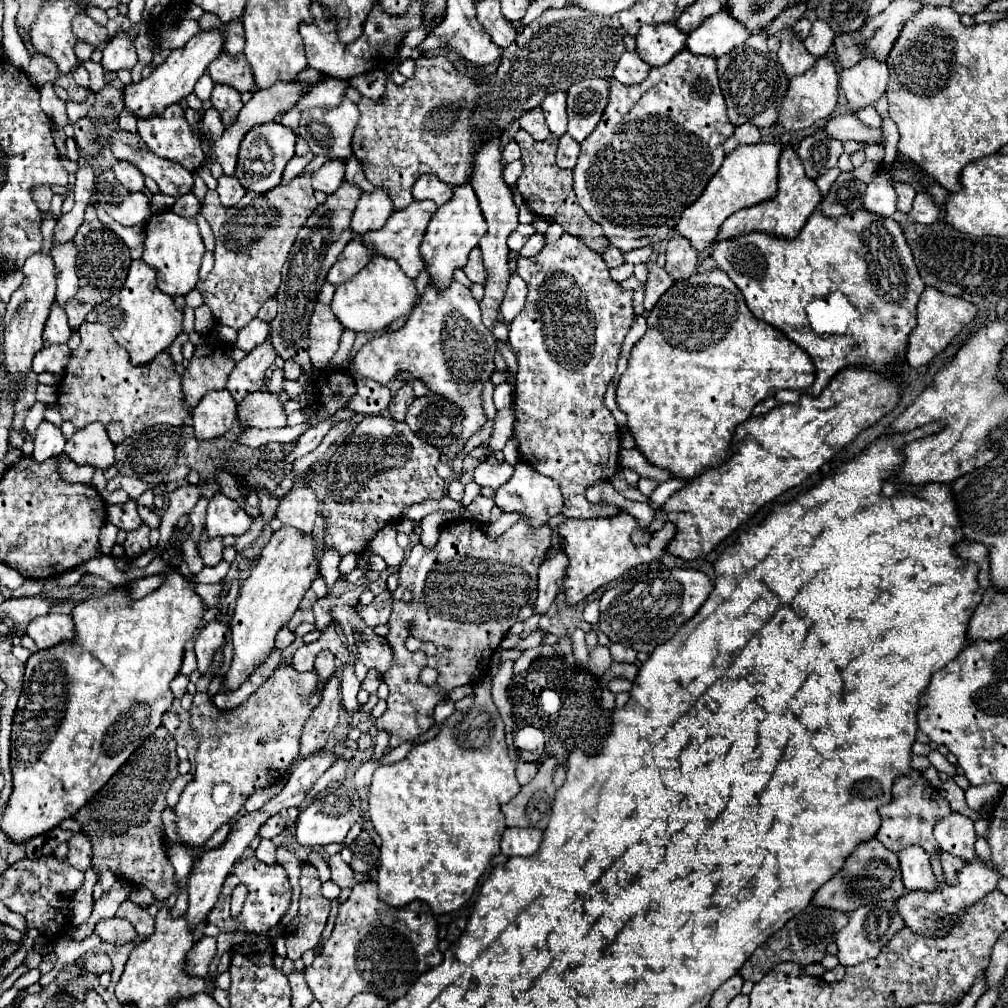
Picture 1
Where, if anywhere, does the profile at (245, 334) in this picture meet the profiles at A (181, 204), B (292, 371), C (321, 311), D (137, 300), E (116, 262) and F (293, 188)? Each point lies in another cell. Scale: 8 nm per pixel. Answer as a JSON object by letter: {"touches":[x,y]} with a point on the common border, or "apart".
{"A":"apart","B":"apart","C":"apart","D":"apart","E":"apart","F":{"touches":[247,323]}}

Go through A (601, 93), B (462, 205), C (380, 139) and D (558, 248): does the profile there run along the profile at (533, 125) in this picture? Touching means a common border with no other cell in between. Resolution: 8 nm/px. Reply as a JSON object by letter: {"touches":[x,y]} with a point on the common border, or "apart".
{"A":"apart","B":"apart","C":{"touches":[528,110]},"D":"apart"}

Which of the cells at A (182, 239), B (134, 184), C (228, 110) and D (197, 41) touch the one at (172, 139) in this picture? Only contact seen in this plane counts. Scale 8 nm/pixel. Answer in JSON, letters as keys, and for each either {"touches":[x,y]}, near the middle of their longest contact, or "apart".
{"A":"apart","B":"apart","C":"apart","D":{"touches":[159,113]}}

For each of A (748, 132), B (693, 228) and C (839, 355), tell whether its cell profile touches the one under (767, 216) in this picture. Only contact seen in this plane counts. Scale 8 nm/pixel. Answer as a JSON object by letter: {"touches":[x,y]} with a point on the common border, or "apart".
{"A":"apart","B":{"touches":[758,202]},"C":{"touches":[770,233]}}

